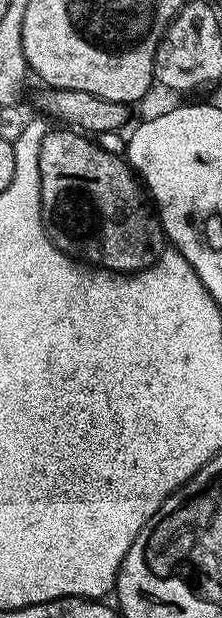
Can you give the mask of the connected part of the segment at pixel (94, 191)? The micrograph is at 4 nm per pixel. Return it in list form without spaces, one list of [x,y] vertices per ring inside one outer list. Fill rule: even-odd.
[[[59,128],[56,134],[49,132],[43,137],[39,171],[45,222],[58,250],[92,267],[113,270],[117,274],[138,274],[159,259],[165,249],[165,235],[159,225],[158,213],[145,197],[144,187],[135,171],[120,155],[111,155],[86,133]]]

